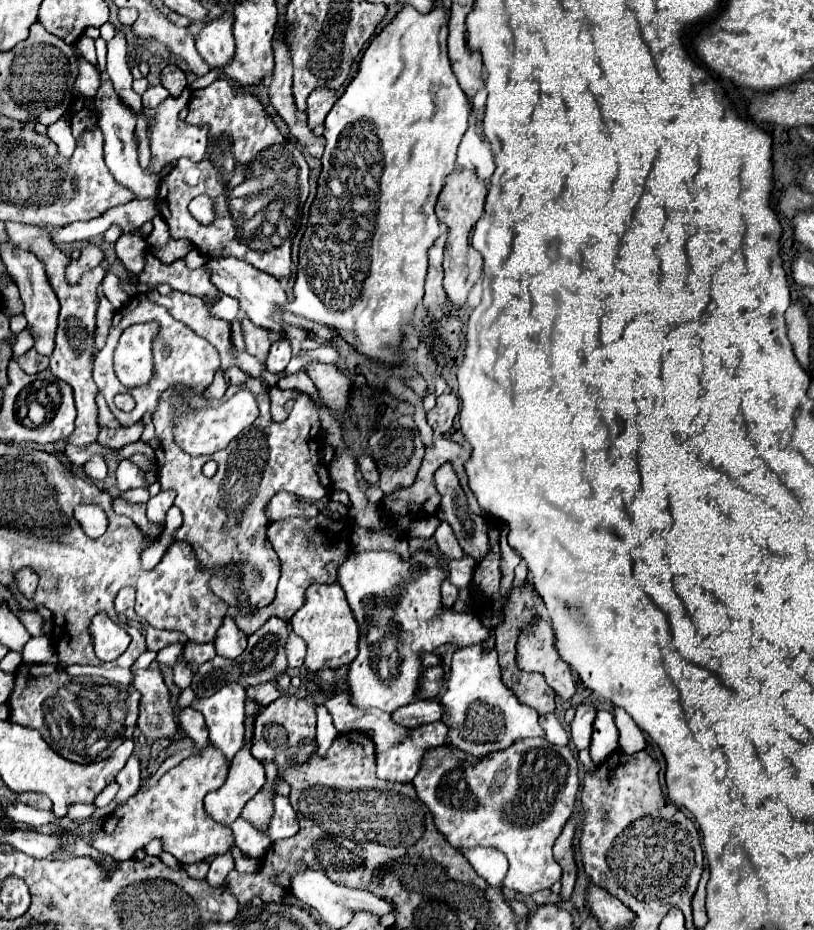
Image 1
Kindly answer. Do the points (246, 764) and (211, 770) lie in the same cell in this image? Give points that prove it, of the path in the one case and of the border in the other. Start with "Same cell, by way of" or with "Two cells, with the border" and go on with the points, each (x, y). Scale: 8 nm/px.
Two cells, with the border (229, 762), (229, 771), (227, 778), (225, 778), (225, 783), (219, 789), (208, 793), (203, 800), (206, 813), (218, 823), (224, 824)

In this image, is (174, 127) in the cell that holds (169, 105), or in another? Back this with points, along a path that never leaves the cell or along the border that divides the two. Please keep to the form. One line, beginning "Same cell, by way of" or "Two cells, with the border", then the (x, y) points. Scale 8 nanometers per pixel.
Same cell, by way of (171, 116)

